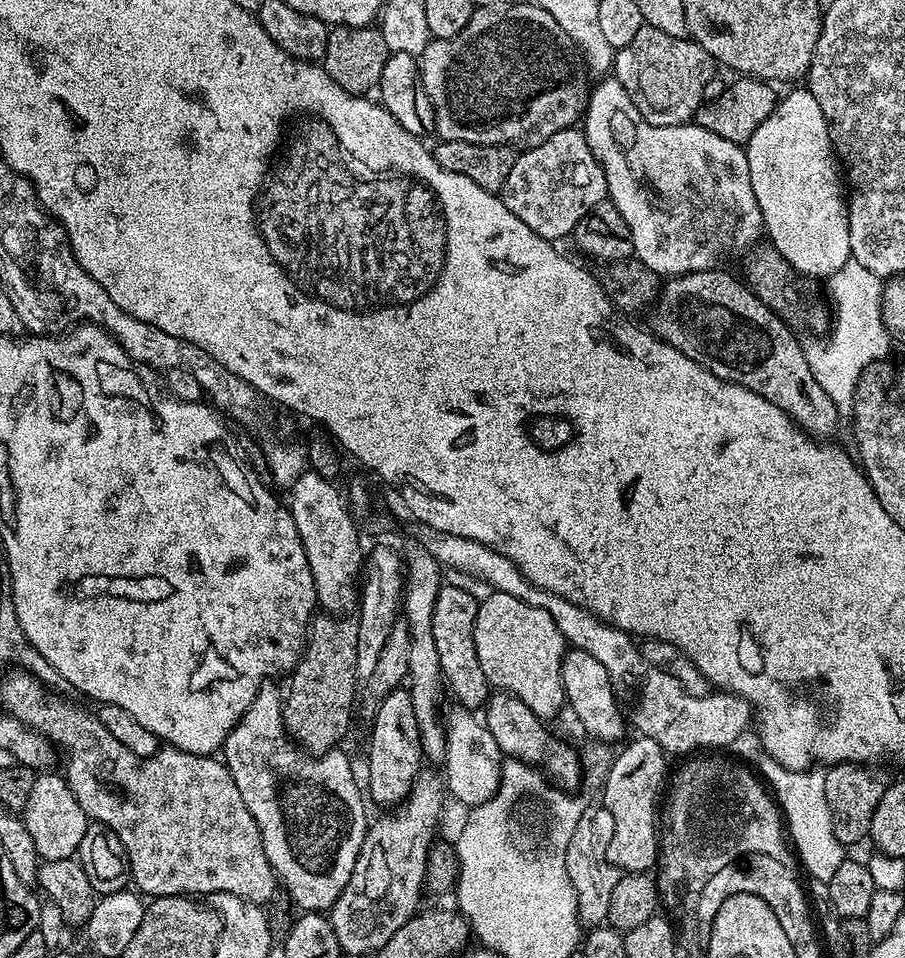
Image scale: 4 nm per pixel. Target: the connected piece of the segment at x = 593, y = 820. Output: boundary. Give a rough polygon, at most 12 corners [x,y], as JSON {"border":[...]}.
{"border":[[589,803],[566,850],[584,926],[607,921],[620,869],[602,851],[613,822]]}

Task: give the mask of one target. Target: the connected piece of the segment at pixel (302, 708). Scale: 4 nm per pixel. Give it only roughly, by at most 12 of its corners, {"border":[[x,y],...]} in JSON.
{"border":[[320,614],[290,673],[284,728],[337,747],[358,704],[358,634]]}

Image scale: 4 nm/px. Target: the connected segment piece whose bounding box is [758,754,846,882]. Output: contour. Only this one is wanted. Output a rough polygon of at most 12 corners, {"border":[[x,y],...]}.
{"border":[[767,754],[759,775],[780,805],[795,855],[827,882],[846,859],[832,833],[825,769]]}

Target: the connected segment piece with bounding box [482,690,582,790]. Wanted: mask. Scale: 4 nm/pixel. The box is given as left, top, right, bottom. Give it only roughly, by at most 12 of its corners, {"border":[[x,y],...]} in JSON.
{"border":[[493,691],[482,719],[505,757],[579,786],[581,753],[509,692]]}

